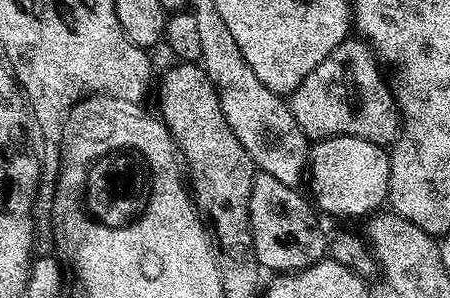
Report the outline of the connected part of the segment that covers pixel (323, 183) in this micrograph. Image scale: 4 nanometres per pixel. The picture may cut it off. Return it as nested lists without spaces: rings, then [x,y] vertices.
[[[331,135],[327,139],[318,140],[310,148],[309,175],[311,171],[312,195],[310,198],[324,216],[336,215],[339,219],[370,216],[388,202],[390,168],[390,154],[376,143],[352,135]]]

